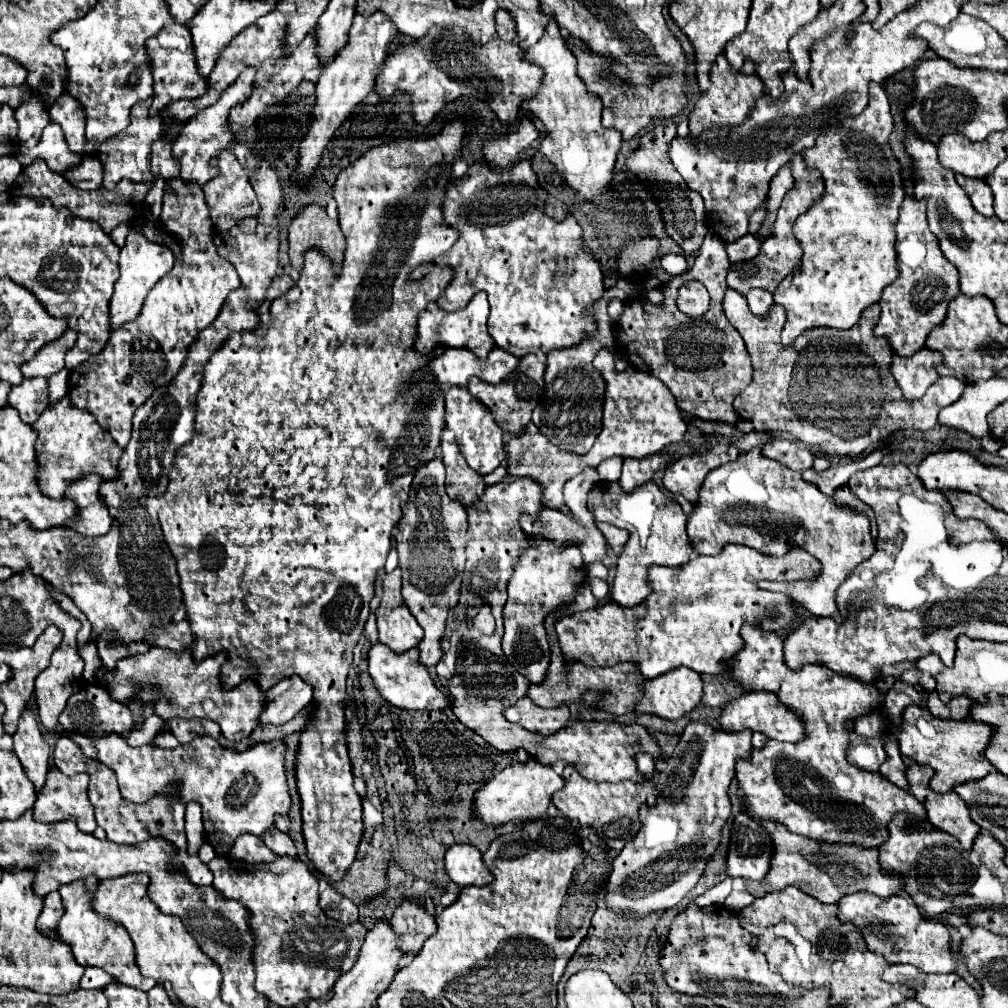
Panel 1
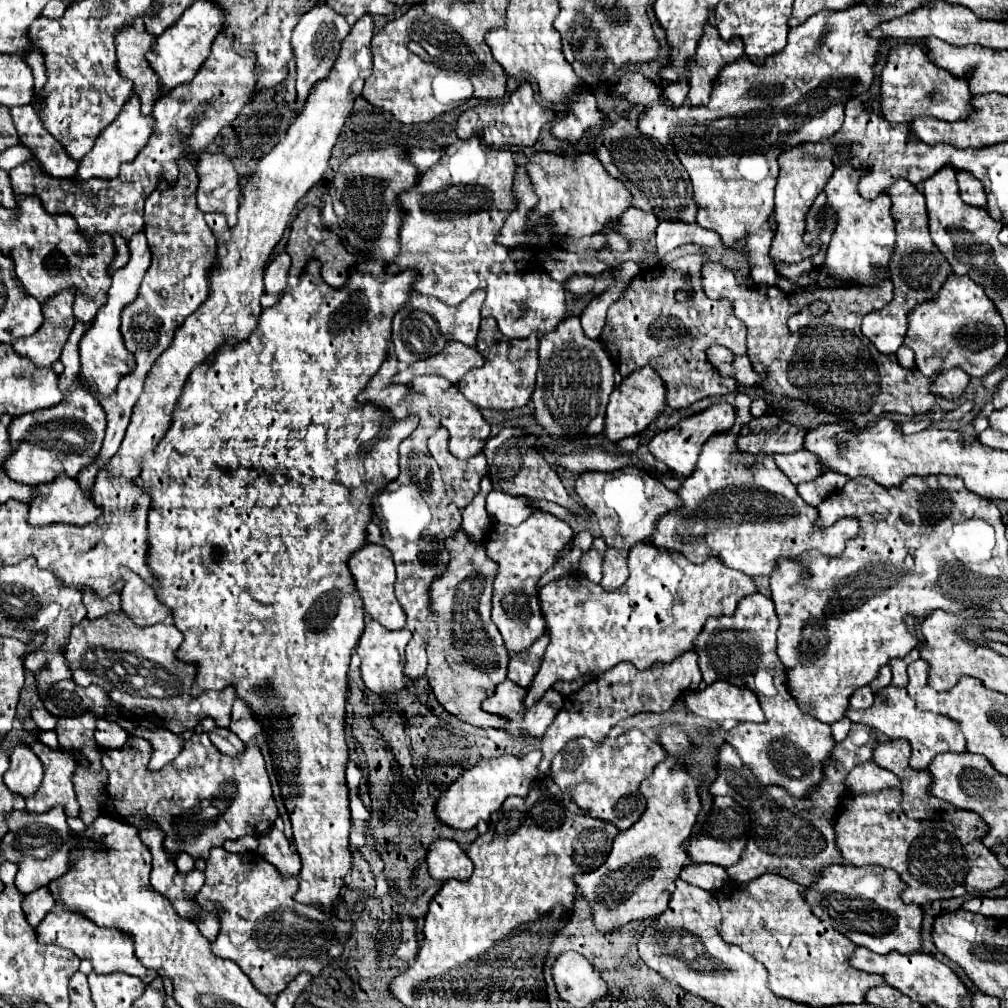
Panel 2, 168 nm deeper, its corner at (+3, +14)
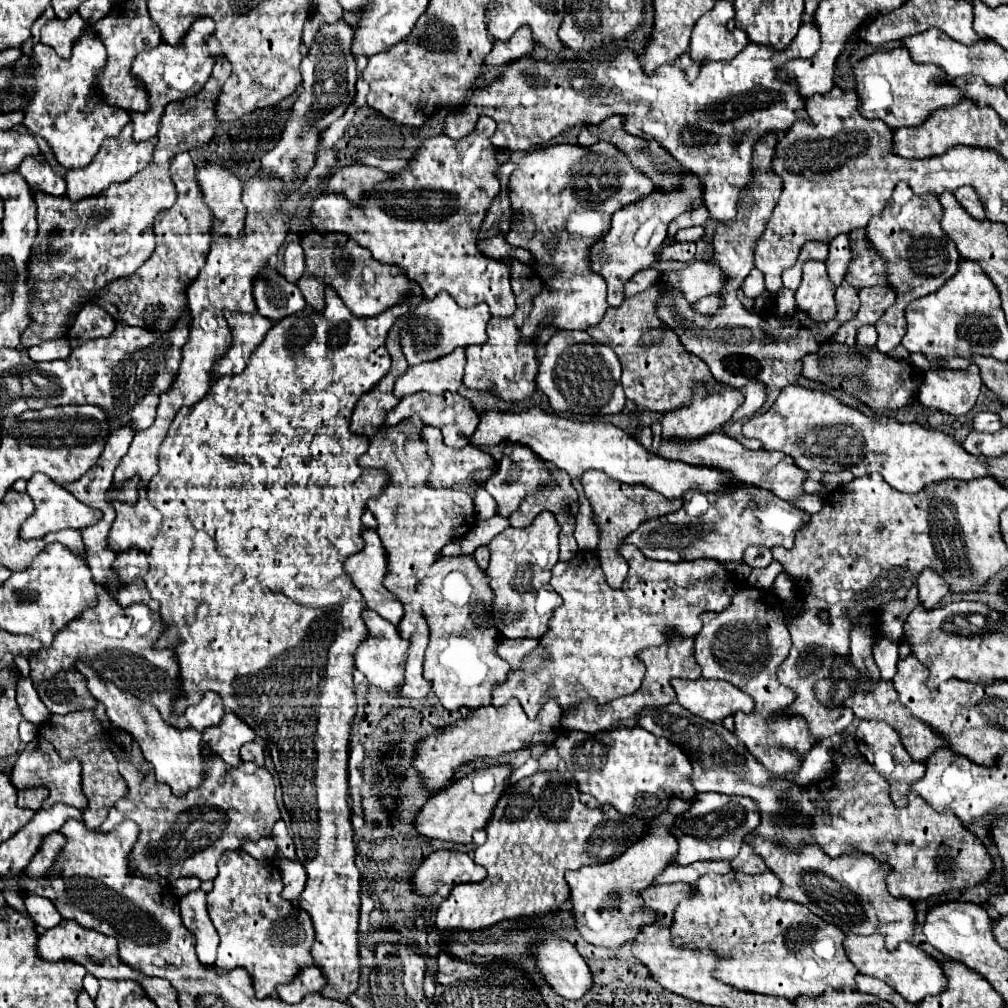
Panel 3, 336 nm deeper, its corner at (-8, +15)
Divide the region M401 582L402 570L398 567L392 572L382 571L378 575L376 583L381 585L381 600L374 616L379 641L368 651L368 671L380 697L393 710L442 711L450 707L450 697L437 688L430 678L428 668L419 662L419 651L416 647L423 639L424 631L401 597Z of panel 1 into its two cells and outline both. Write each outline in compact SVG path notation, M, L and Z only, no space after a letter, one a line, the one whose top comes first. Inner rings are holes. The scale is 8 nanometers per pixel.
M401 568L392 572L382 571L376 583L381 585L381 600L374 611L379 641L385 646L402 653L415 648L423 639L424 631L409 612L401 597Z
M381 642L373 644L370 648L367 662L373 685L382 700L388 703L393 710L442 711L446 707L450 707L450 697L437 688L430 678L428 668L419 662L418 648L398 653Z

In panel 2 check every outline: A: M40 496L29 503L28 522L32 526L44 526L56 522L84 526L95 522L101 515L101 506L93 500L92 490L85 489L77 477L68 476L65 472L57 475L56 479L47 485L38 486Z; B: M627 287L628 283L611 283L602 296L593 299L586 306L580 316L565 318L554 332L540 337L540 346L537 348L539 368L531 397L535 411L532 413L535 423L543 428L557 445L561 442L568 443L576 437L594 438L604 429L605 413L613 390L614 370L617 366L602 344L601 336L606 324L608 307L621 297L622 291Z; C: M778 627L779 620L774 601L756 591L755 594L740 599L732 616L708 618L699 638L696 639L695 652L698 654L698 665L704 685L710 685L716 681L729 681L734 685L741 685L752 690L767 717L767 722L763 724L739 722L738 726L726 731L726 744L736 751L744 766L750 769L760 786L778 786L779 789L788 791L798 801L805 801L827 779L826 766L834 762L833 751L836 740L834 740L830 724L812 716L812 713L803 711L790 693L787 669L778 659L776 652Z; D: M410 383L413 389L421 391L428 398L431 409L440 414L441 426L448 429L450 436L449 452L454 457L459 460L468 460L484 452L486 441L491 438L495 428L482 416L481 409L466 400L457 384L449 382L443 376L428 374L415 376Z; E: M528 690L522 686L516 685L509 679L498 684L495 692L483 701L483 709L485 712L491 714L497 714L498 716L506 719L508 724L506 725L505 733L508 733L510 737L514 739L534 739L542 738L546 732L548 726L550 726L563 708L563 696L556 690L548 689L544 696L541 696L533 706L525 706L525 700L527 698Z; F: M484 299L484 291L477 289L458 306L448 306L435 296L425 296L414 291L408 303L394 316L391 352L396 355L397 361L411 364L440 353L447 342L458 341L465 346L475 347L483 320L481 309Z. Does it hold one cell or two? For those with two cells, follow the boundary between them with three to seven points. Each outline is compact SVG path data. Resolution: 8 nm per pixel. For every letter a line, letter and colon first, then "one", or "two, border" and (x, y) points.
A: one
B: two, border (581, 315), (580, 323), (583, 331), (590, 338), (600, 341)
C: one
D: one
E: one
F: one

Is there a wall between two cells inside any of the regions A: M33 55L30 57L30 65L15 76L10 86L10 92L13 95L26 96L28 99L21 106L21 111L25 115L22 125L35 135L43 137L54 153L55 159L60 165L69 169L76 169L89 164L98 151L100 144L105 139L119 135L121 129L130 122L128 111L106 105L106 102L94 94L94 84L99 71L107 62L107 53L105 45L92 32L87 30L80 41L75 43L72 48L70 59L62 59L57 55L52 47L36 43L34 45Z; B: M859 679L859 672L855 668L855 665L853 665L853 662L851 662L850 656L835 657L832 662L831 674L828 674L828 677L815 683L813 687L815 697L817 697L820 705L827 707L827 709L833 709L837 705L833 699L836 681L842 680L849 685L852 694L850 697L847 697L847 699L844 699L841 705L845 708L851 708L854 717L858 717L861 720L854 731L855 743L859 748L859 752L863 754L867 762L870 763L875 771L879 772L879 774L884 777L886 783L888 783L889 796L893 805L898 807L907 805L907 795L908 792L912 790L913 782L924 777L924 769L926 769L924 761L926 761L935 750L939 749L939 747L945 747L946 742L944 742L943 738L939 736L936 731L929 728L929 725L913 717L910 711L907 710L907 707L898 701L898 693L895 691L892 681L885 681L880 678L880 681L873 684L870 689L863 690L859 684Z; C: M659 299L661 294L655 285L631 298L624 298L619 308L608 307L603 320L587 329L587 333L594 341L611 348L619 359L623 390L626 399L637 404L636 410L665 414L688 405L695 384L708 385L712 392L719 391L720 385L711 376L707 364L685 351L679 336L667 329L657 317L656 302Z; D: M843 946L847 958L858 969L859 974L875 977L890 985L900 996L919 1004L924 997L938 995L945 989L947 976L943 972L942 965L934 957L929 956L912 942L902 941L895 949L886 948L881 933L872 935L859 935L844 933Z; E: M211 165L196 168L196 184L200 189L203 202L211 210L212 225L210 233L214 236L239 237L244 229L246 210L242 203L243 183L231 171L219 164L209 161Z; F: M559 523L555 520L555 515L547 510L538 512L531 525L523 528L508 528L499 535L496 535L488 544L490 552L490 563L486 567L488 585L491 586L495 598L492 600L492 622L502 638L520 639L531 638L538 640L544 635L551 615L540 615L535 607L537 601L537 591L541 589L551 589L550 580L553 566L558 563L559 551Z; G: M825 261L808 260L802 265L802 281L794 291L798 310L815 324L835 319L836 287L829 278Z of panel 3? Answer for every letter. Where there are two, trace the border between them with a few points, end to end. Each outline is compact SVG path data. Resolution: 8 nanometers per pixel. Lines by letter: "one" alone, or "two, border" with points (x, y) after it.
A: one
B: two, border (861, 720), (882, 720), (888, 724), (898, 735), (903, 749), (913, 759), (923, 762)
C: one
D: one
E: one
F: one
G: one

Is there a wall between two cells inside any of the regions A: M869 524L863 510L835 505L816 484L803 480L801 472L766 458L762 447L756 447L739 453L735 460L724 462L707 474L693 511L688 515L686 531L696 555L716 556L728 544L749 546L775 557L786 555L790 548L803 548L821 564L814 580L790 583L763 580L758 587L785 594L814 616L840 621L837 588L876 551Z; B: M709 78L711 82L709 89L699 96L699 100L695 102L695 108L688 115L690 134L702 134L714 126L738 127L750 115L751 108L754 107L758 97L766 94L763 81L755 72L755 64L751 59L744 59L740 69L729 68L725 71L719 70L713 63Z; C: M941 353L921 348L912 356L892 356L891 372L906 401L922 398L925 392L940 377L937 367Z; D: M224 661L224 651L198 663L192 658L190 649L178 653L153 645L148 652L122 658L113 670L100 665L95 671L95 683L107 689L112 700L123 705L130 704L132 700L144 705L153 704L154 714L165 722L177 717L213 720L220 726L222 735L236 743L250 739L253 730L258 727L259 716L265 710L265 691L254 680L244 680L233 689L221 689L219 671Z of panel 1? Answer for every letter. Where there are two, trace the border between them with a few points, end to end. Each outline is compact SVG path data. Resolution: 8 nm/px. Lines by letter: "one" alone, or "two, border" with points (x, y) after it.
A: one
B: one
C: one
D: one

